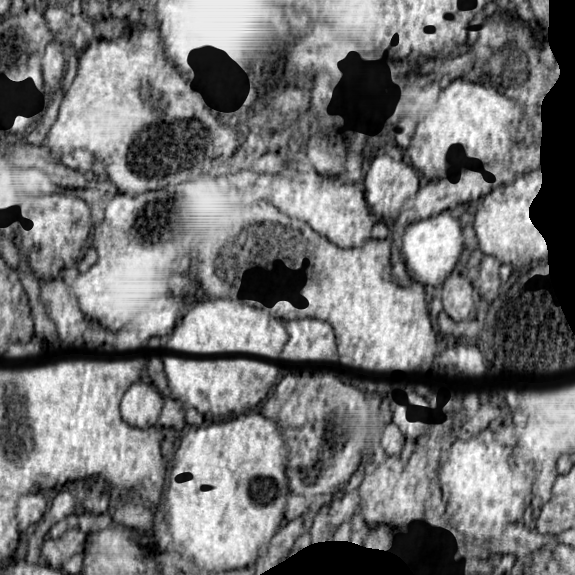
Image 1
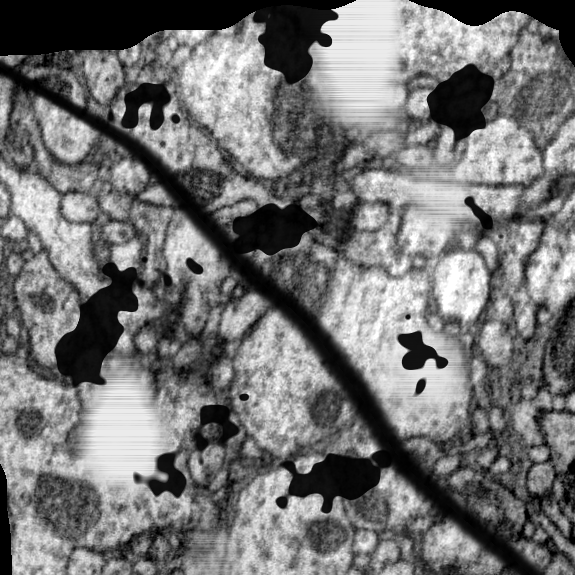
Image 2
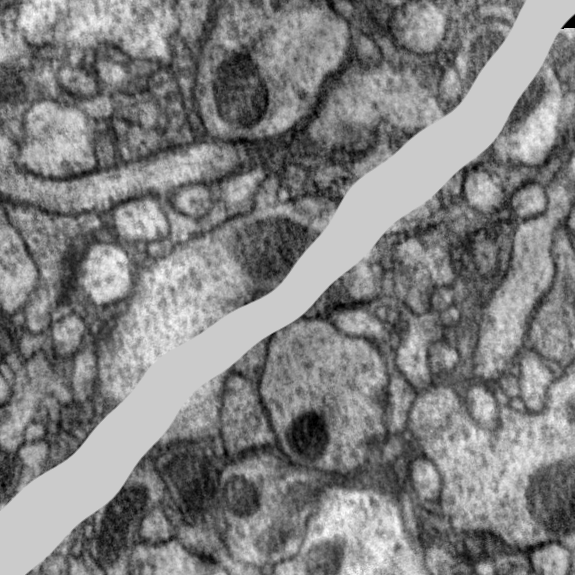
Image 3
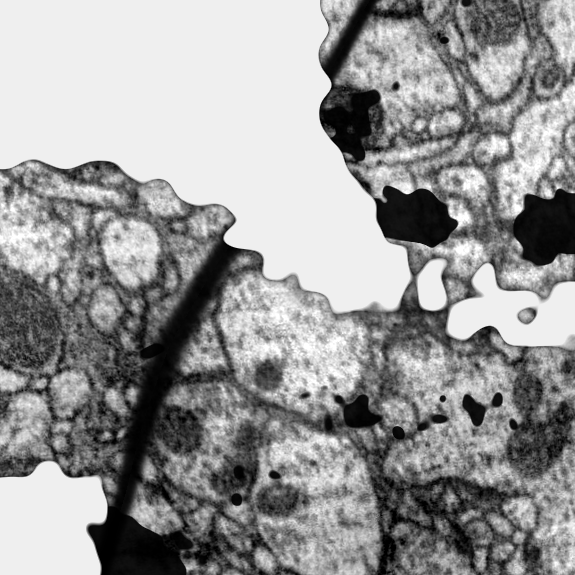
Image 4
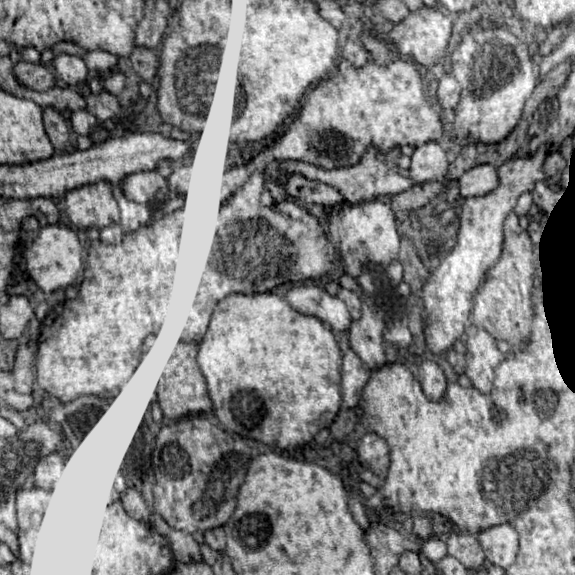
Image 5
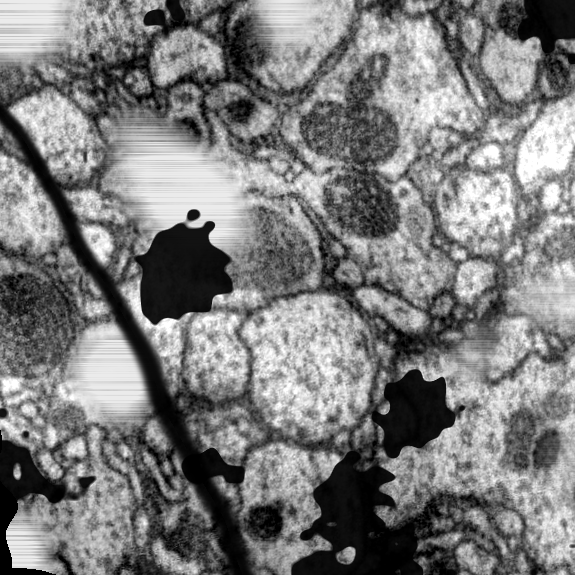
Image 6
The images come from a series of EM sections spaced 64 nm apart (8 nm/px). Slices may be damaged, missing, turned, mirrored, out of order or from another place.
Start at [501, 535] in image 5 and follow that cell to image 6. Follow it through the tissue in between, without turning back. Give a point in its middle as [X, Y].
[507, 521]

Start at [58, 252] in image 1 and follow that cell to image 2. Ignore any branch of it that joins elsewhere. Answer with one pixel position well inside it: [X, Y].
[114, 233]

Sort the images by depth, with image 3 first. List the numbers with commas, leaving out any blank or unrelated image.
3, 5, 2, 4, 1, 6

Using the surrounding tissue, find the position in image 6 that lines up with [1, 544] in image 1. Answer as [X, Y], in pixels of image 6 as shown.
[543, 552]

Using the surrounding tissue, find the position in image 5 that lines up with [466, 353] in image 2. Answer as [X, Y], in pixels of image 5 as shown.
[42, 320]

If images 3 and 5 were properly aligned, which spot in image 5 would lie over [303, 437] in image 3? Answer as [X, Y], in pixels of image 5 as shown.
[240, 407]

